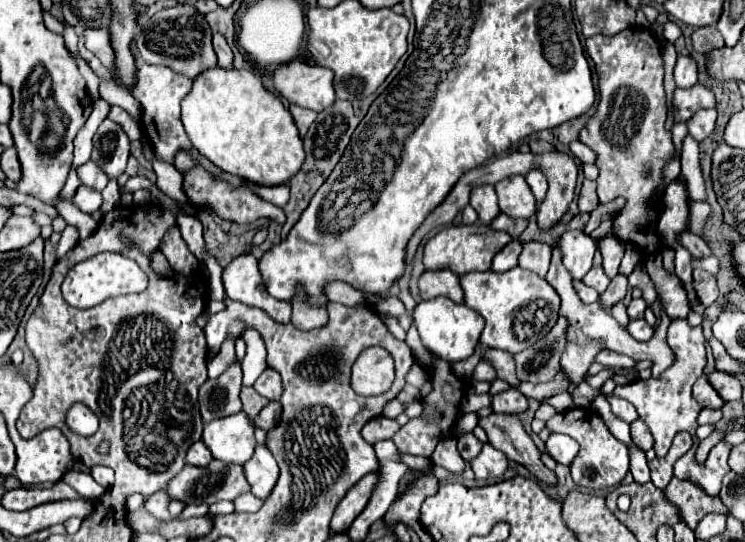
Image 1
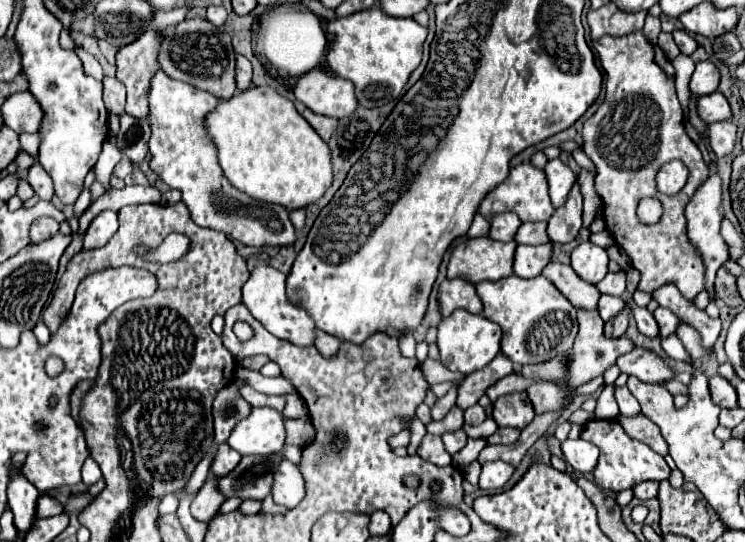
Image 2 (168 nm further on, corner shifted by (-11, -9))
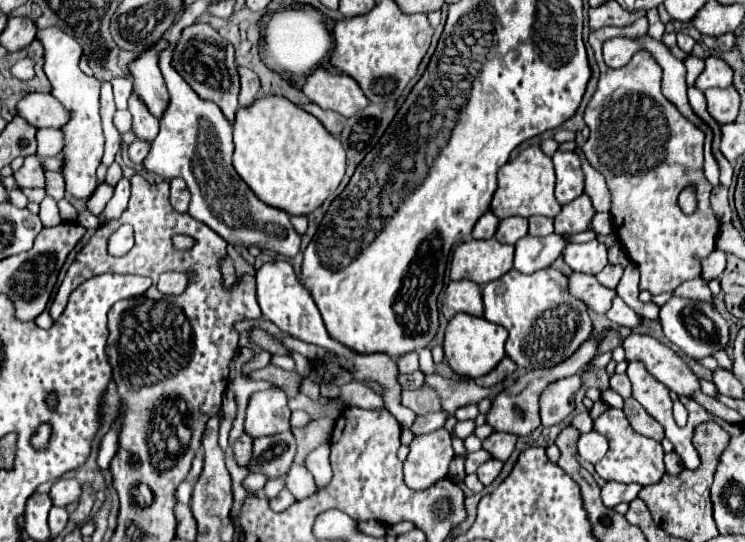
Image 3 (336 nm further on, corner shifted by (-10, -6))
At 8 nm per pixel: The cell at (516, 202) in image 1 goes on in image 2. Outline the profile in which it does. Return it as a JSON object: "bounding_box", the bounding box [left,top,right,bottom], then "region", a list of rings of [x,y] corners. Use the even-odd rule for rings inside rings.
{"bounding_box":[479,159,555,221],"region":[[[529,159],[519,163],[517,167],[511,167],[507,179],[499,187],[495,187],[483,199],[483,203],[479,207],[479,213],[483,213],[483,217],[487,217],[487,219],[491,219],[497,213],[505,213],[505,211],[517,213],[521,221],[547,221],[555,211],[555,207],[551,205],[551,199],[549,199],[547,175],[543,169],[537,169]]]}

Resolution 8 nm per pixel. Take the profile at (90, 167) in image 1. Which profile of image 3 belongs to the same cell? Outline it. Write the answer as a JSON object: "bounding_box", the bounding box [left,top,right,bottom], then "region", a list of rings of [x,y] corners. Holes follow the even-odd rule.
{"bounding_box":[128,140,150,164],"region":[[[134,140],[130,146],[128,146],[128,156],[134,164],[142,164],[142,160],[146,158],[150,150],[150,144],[148,142],[140,142],[140,140]]]}

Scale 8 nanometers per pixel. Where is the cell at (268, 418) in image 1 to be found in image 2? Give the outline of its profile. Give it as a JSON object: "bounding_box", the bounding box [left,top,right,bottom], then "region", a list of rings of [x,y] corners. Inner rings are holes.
{"bounding_box":[287,417,315,447],"region":[[[309,417],[303,419],[287,419],[287,445],[307,447],[315,439],[315,429]]]}

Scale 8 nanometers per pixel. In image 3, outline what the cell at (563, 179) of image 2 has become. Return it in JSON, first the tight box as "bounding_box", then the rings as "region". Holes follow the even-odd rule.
{"bounding_box":[552,152,584,206],"region":[[[556,152],[552,162],[556,170],[556,200],[564,206],[584,192],[580,160],[574,152]]]}

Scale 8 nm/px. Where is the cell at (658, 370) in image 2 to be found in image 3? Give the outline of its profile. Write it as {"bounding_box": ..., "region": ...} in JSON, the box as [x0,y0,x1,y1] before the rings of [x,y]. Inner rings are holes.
{"bounding_box":[624,334,698,396],"region":[[[630,334],[624,340],[626,360],[628,362],[642,362],[644,368],[662,384],[666,384],[672,392],[690,396],[694,390],[698,390],[698,378],[692,374],[692,370],[662,342],[642,336],[642,334]]]}

